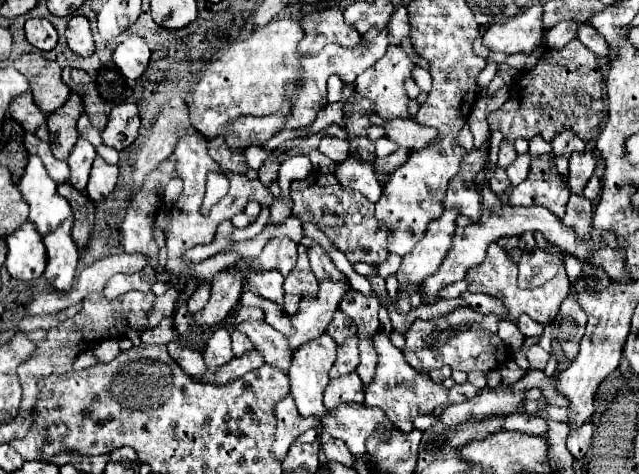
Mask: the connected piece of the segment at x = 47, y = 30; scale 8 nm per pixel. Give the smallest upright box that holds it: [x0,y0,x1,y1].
[25,19,57,51]

